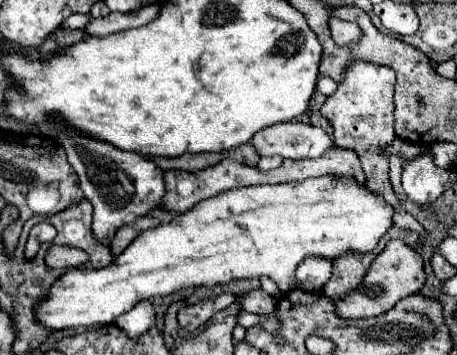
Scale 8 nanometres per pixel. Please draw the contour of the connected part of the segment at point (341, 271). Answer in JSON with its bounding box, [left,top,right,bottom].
[323,252,379,300]

